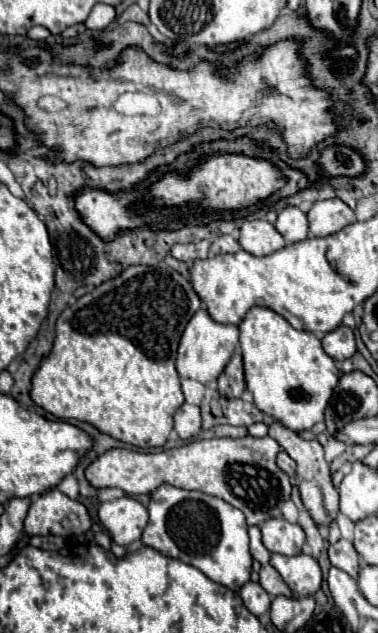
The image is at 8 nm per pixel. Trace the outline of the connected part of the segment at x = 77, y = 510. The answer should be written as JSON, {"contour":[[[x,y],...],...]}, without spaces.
{"contour":[[[57,489],[37,497],[25,519],[25,535],[83,535],[91,529],[91,517],[83,503],[69,499]]]}

